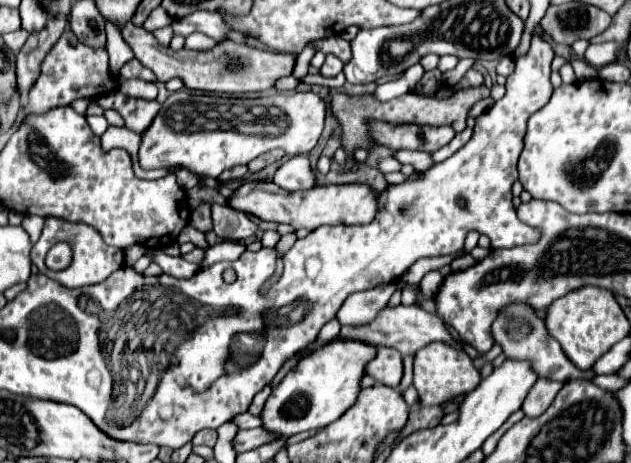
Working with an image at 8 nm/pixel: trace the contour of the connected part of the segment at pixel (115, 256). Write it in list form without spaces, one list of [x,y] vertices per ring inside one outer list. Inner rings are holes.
[[[48,217],[46,225],[42,229],[42,235],[38,239],[38,243],[32,247],[32,263],[40,269],[40,273],[48,275],[50,279],[66,285],[66,287],[84,287],[84,285],[92,285],[92,283],[100,283],[104,277],[108,277],[110,273],[118,271],[124,265],[124,253],[120,249],[108,247],[102,239],[102,235],[86,225],[86,223],[72,223],[72,221],[64,221],[64,219],[56,219],[56,217]],[[56,243],[68,243],[72,249],[72,263],[62,269],[62,271],[50,271],[44,265],[44,257],[46,253],[56,245]]]

